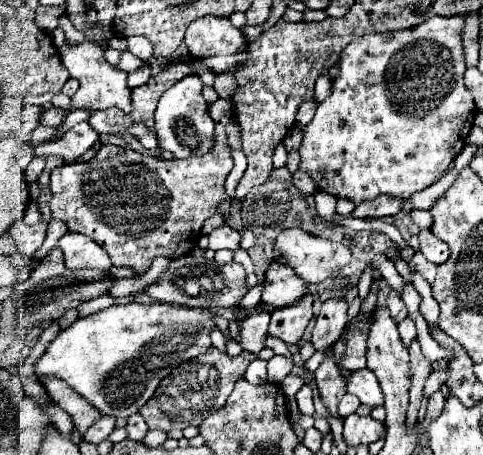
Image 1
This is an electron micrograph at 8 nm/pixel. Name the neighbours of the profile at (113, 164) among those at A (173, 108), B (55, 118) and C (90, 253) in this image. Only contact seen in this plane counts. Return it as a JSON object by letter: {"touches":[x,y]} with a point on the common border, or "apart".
{"A":{"touches":[213,137]},"B":"apart","C":{"touches":[96,244]}}

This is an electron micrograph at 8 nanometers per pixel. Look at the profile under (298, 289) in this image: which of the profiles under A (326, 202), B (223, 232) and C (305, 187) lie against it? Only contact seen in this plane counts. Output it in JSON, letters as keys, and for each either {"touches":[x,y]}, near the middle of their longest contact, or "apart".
{"A":"apart","B":"apart","C":"apart"}

